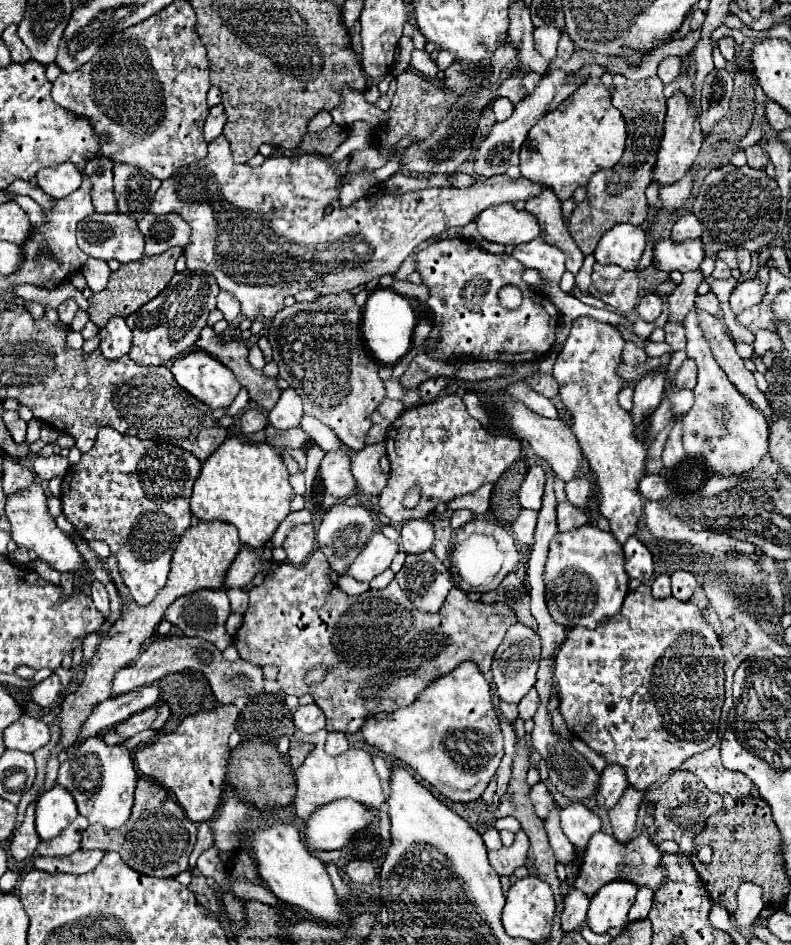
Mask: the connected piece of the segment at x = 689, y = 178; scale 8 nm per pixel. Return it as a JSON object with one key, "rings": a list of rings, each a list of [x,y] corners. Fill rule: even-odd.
{"rings":[[[688,171],[680,181],[662,187],[662,189],[660,189],[662,207],[664,207],[666,211],[676,211],[676,209],[680,209],[680,207],[688,201],[688,197],[692,195],[692,183],[694,183],[694,175],[692,175],[692,171]]]}

